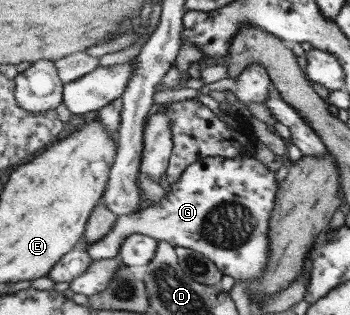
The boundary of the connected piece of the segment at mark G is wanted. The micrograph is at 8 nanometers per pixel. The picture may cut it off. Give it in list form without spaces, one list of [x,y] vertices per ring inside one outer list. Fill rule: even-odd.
[[[210,156],[192,164],[183,173],[177,184],[170,185],[171,190],[159,204],[146,206],[143,211],[135,213],[134,216],[123,215],[109,236],[89,247],[91,258],[97,262],[120,257],[121,248],[127,238],[132,233],[137,233],[171,242],[176,247],[185,246],[185,248],[201,251],[213,259],[213,262],[224,270],[224,274],[248,282],[248,284],[251,284],[251,281],[261,280],[261,277],[266,277],[265,269],[268,268],[269,256],[272,254],[272,238],[270,237],[272,213],[279,192],[276,171],[269,170],[269,166],[265,166],[265,162],[259,160],[257,156],[239,158]]]

